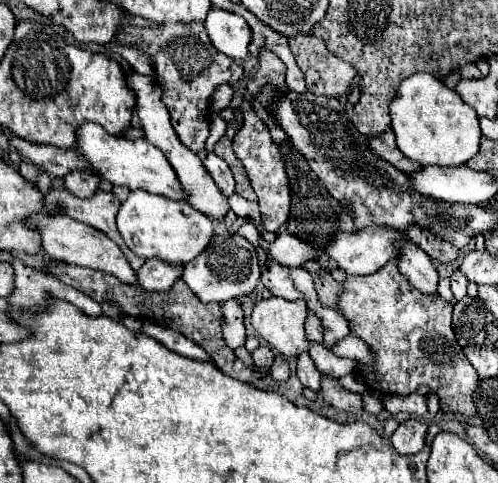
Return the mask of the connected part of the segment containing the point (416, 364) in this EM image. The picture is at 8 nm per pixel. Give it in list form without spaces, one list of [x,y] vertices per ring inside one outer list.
[[[396,259],[364,277],[346,277],[338,297],[338,309],[348,319],[352,335],[362,339],[374,353],[374,365],[356,365],[354,375],[382,395],[410,395],[420,385],[432,387],[440,397],[442,413],[476,417],[474,397],[480,377],[466,359],[452,331],[453,304],[440,295],[422,295],[398,271]]]

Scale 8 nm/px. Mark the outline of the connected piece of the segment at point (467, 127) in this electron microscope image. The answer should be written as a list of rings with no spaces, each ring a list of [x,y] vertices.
[[[414,73],[400,83],[398,93],[390,103],[390,117],[398,149],[408,159],[424,167],[464,165],[480,149],[482,131],[478,115],[460,99],[456,91],[448,89],[430,73]]]

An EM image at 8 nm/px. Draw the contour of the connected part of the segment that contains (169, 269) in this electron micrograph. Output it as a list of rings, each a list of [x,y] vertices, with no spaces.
[[[148,259],[138,271],[138,283],[148,291],[168,291],[182,275],[182,263],[166,263],[162,259]]]

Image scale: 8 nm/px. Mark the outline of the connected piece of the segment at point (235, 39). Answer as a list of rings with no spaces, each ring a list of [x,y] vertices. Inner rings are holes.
[[[210,9],[204,21],[208,37],[212,45],[226,53],[232,59],[246,59],[248,45],[252,41],[252,31],[244,17],[224,11],[224,9]]]

